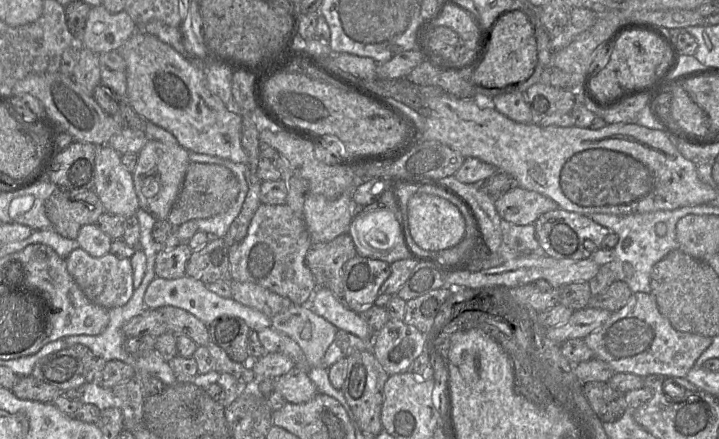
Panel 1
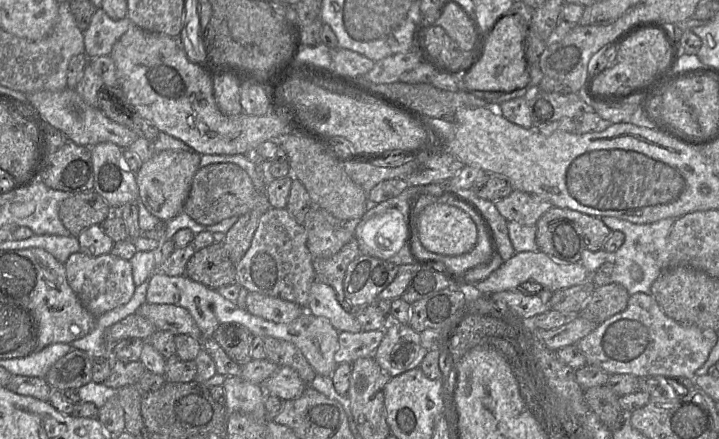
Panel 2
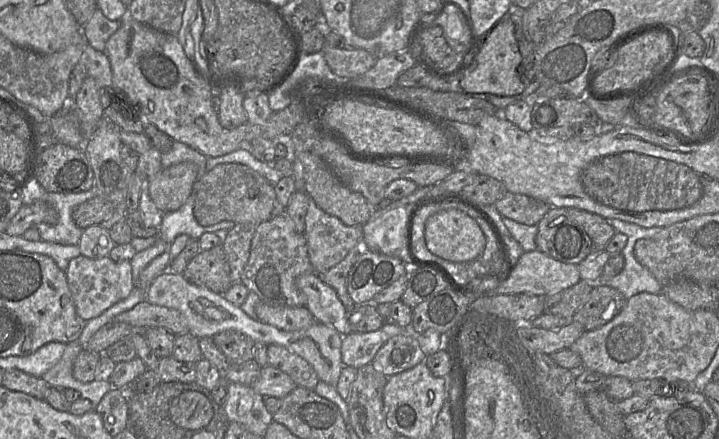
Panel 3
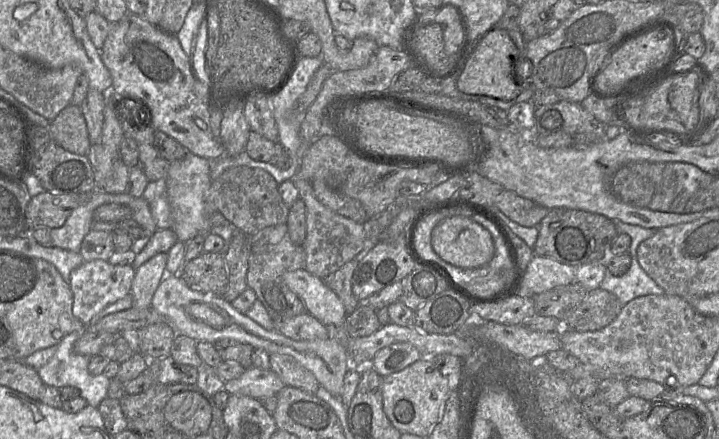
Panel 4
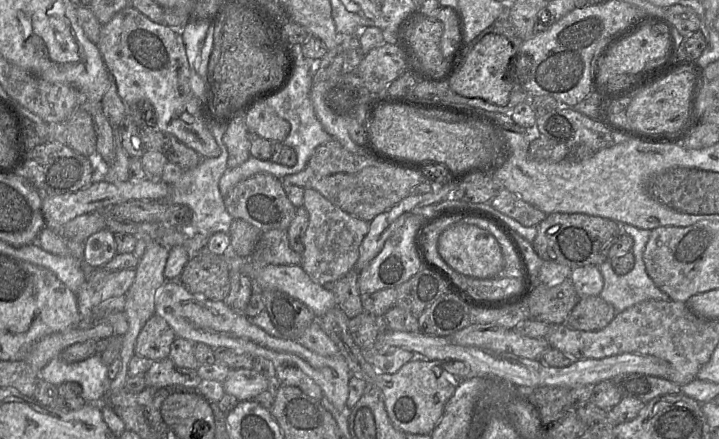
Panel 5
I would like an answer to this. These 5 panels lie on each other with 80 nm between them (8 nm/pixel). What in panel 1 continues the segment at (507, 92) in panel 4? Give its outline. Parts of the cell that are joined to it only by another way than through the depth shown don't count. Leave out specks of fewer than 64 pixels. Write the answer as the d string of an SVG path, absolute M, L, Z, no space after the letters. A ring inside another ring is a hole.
M519 10L508 11L498 20L487 38L481 63L473 69L472 85L503 88L527 80L537 65L536 39L529 18Z

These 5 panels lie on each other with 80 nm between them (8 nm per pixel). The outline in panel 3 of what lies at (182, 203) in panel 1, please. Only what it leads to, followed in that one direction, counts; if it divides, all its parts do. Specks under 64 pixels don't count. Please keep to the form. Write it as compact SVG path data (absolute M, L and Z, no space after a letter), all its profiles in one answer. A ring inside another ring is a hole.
M220 164L207 171L194 183L195 219L201 226L212 226L222 221L235 224L257 224L285 213L274 185L264 176L242 164Z

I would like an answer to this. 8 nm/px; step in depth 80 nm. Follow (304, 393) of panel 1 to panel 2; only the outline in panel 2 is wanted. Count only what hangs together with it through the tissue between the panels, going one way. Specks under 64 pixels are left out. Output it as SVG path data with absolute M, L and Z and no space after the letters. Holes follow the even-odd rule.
M287 366L278 369L261 384L266 394L274 395L282 401L298 398L307 386L296 371Z

